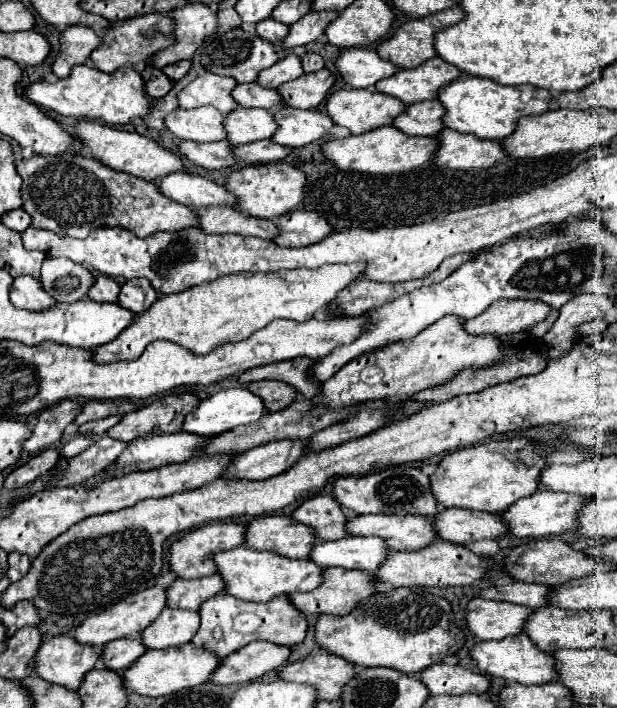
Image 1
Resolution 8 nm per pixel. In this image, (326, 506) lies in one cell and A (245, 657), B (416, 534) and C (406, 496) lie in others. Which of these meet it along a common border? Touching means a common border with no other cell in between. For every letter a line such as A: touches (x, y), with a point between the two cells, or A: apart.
A: apart
B: touches (346, 526)
C: touches (341, 505)

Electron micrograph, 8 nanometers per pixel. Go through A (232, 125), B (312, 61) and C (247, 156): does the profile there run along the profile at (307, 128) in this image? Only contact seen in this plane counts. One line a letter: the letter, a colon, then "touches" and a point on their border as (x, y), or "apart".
A: touches (275, 124)
B: apart
C: touches (280, 144)

